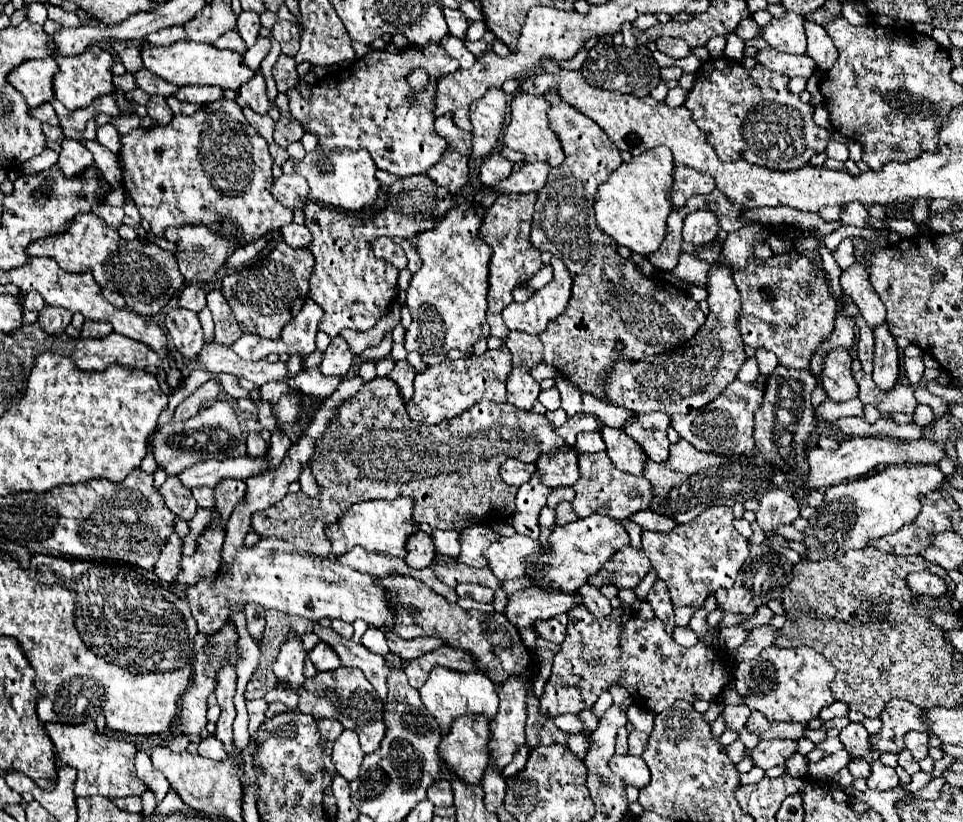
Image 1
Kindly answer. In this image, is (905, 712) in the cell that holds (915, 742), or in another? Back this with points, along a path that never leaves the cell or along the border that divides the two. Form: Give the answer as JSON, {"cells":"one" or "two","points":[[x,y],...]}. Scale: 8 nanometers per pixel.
{"cells":"two","points":[[904,748],[904,738],[909,731],[926,732]]}

